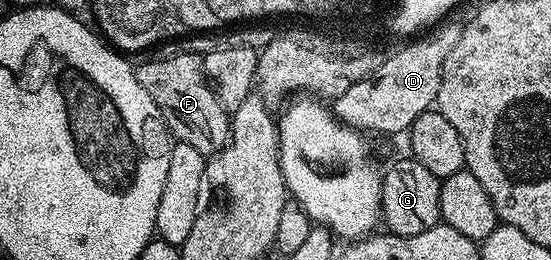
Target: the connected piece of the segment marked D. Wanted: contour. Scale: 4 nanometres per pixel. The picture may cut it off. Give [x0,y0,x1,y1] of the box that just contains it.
[334,23,461,134]

